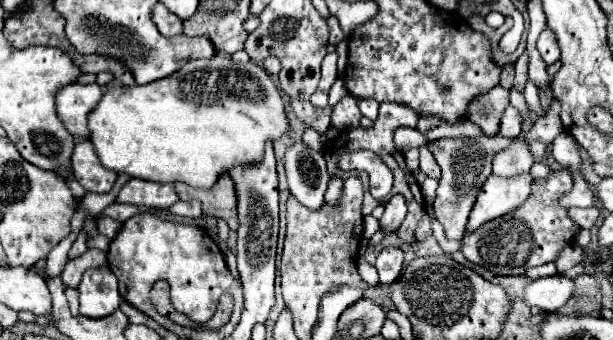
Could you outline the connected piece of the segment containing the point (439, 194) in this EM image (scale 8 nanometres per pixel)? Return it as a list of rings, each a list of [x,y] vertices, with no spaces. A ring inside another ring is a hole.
[[[502,135],[452,137],[452,139],[440,139],[440,141],[428,143],[428,149],[432,151],[432,155],[436,157],[436,163],[442,169],[442,179],[438,183],[438,191],[436,191],[436,199],[434,199],[432,207],[436,211],[436,219],[444,225],[448,239],[460,239],[466,233],[466,221],[468,221],[468,215],[476,201],[476,195],[478,195],[482,183],[492,173],[492,157],[498,151],[506,149],[510,143],[512,141]]]

